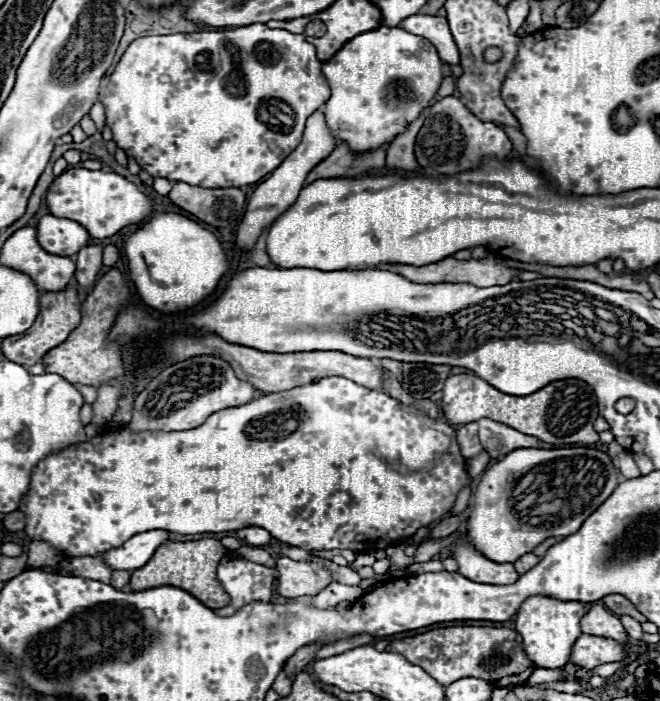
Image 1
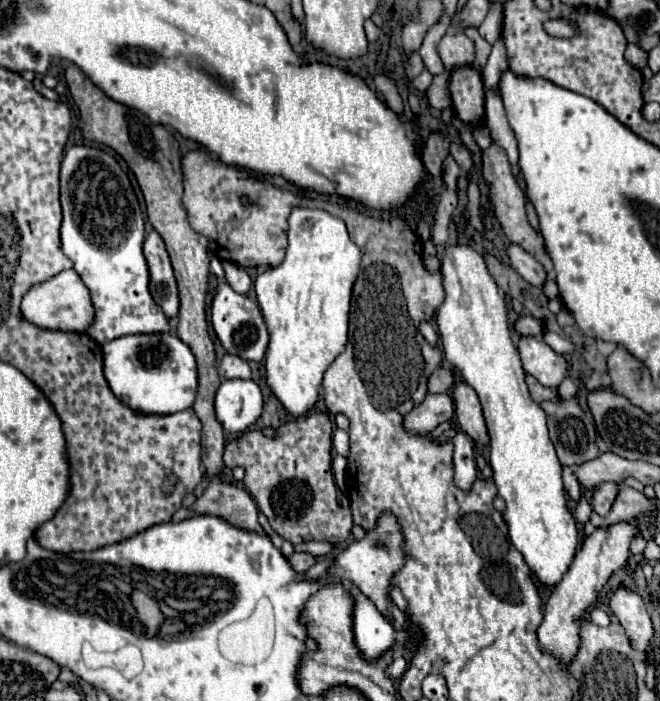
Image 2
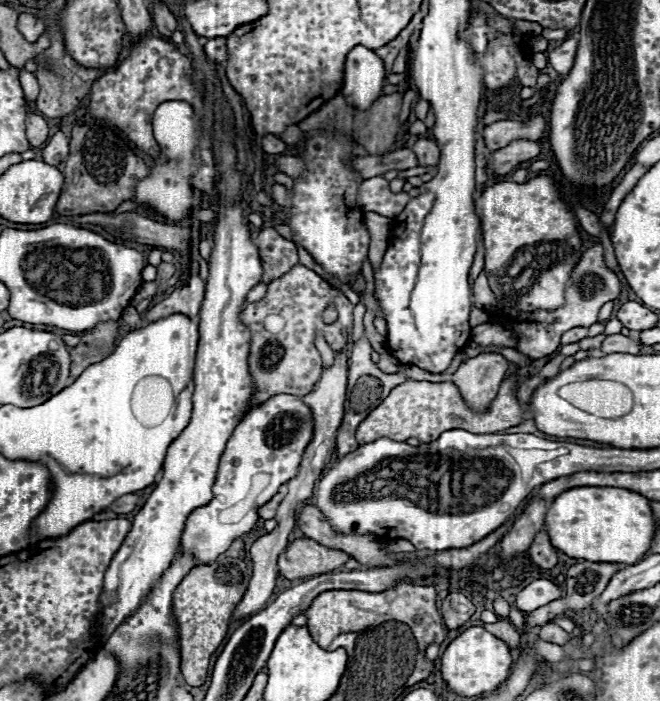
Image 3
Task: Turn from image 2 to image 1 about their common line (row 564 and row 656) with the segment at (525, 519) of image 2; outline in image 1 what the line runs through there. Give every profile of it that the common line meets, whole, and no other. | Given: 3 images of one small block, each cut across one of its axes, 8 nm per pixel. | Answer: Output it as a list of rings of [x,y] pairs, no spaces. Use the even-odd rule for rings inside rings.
[[[530,596],[516,614],[515,630],[522,636],[522,648],[538,668],[562,668],[570,660],[570,650],[582,634],[580,618],[586,614],[582,602],[558,600],[550,596]]]

